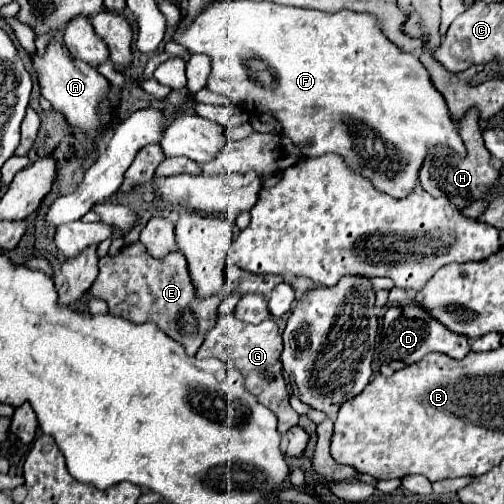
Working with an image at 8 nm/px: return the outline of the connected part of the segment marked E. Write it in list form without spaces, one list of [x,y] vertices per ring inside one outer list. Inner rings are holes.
[[[134,242],[122,248],[118,256],[100,258],[100,274],[90,288],[90,296],[102,298],[108,304],[108,312],[114,316],[124,316],[130,322],[154,322],[158,328],[180,342],[188,356],[194,356],[200,348],[204,334],[218,320],[218,306],[224,296],[198,298],[186,258],[180,250],[170,252],[164,258],[152,258],[142,242]]]

